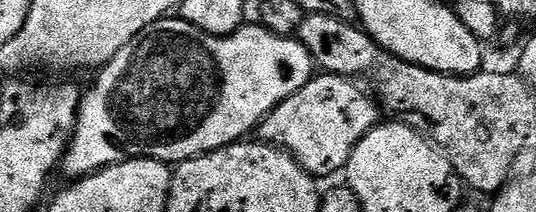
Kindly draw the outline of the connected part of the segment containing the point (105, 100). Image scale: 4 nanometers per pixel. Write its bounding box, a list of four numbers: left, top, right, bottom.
[62,17,314,177]

